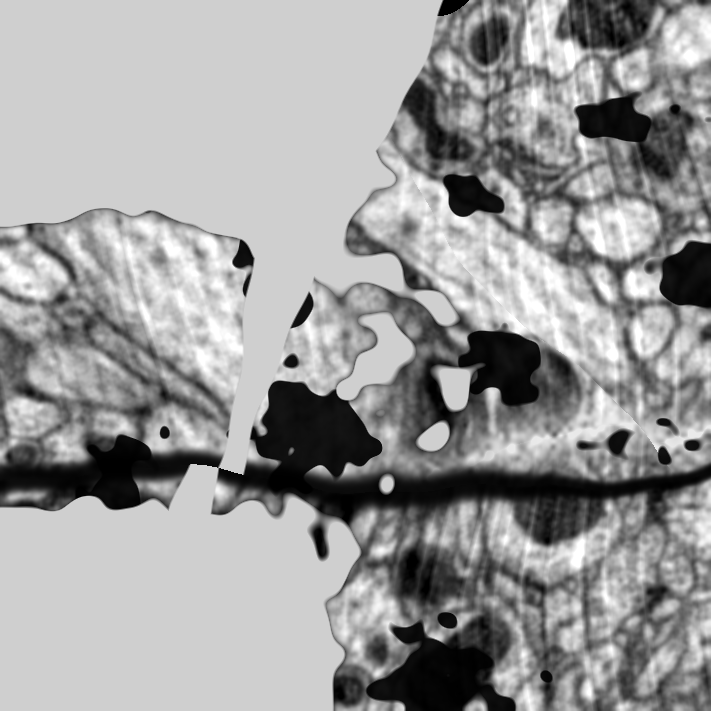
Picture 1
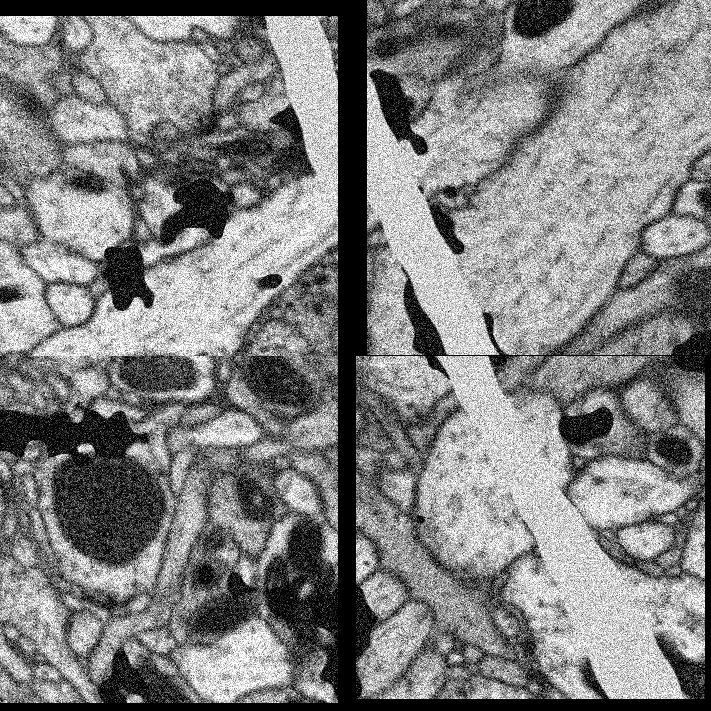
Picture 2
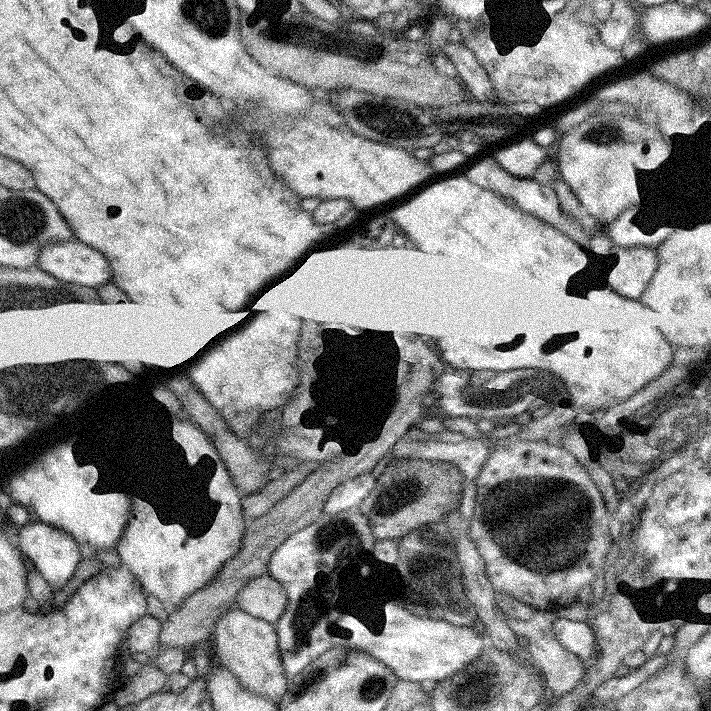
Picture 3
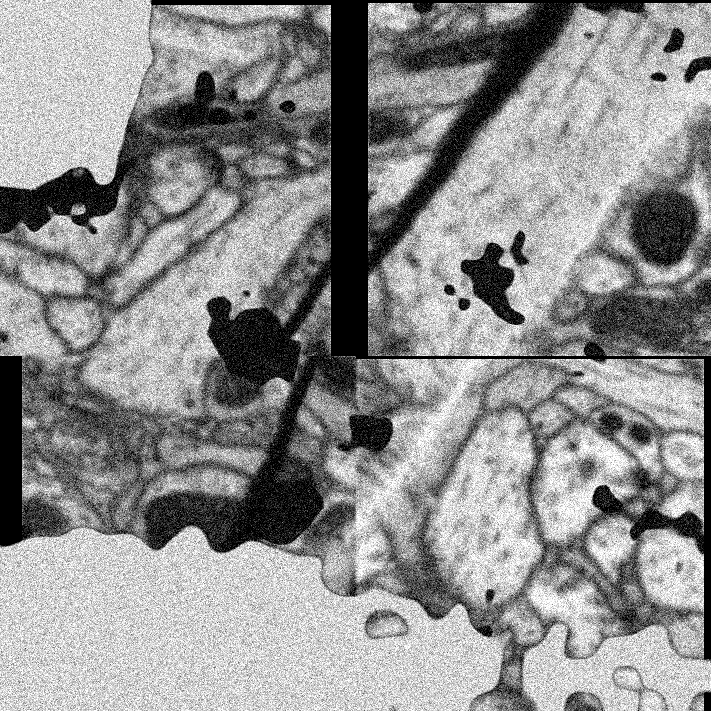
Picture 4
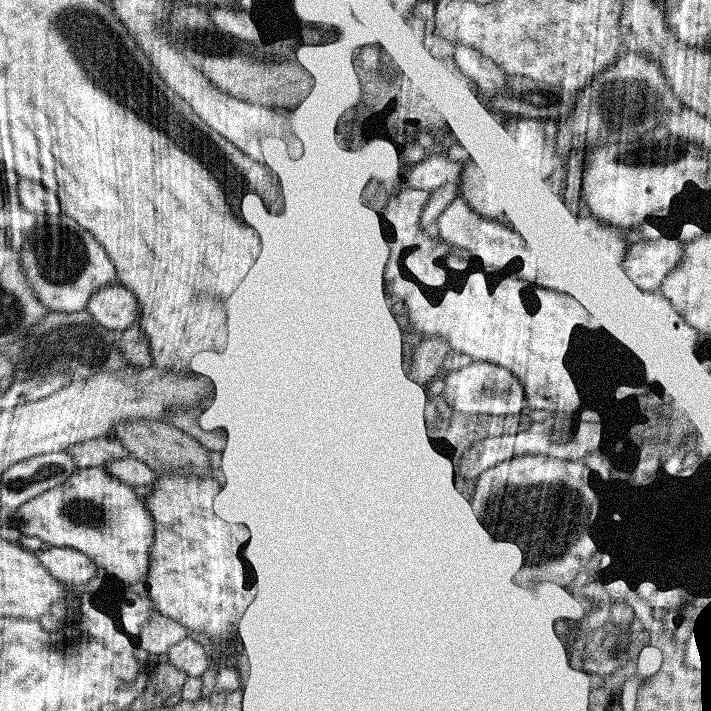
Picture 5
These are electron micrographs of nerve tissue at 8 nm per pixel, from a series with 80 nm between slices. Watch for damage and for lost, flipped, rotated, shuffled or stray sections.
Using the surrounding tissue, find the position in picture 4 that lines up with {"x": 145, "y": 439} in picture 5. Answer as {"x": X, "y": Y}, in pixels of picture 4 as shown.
{"x": 528, "y": 390}

